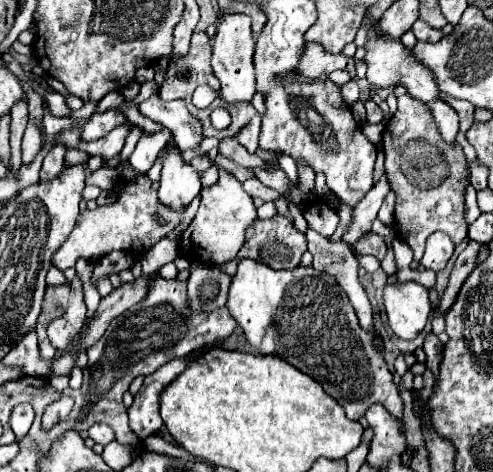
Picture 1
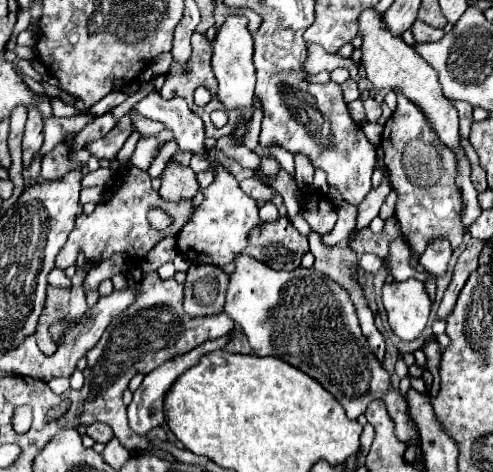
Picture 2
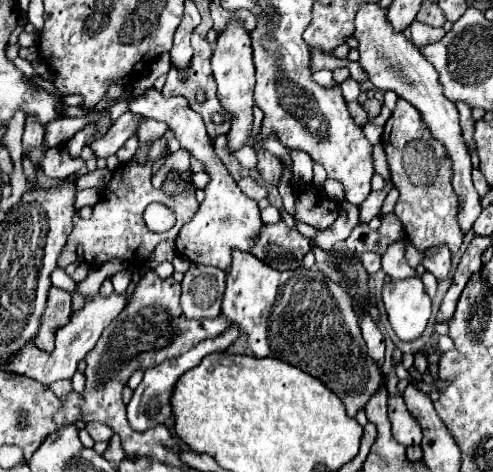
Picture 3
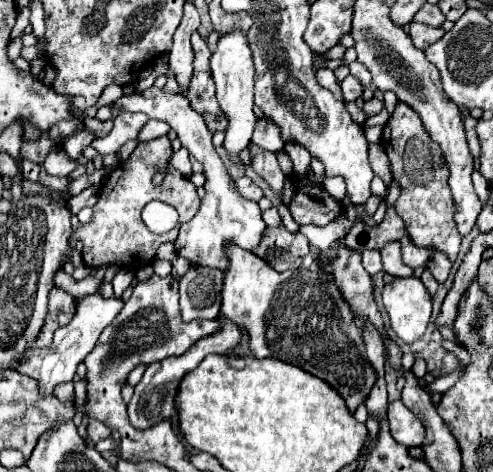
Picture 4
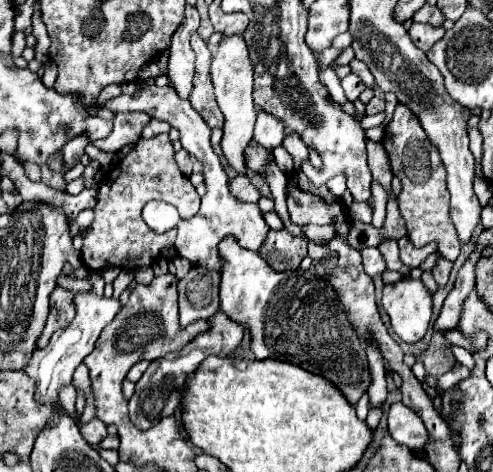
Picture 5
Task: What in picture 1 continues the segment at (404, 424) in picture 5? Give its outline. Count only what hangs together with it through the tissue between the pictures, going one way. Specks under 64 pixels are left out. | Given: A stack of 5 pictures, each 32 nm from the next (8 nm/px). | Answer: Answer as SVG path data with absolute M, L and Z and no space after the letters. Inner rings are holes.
M242 258L238 262L236 274L232 276L226 308L230 316L238 322L238 326L244 330L246 340L258 354L278 356L294 368L302 370L304 374L312 376L342 408L346 408L348 418L358 420L360 416L364 416L370 404L380 402L394 418L404 420L404 402L398 394L398 388L392 386L390 370L382 366L384 360L380 358L384 356L380 350L374 348L372 334L360 328L348 294L336 284L336 280L332 280L332 276L304 266L298 266L294 270L272 270L252 258Z

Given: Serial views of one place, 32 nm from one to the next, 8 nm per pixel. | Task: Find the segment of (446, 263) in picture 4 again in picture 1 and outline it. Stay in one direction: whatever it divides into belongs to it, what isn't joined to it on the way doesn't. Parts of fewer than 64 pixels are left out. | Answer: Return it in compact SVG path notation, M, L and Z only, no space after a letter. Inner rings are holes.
M436 232L436 236L432 236L432 240L428 240L428 244L426 244L426 252L424 252L420 264L426 270L432 270L438 274L446 268L446 262L450 260L452 252L454 252L452 240L448 240L448 236L444 236L442 232Z

